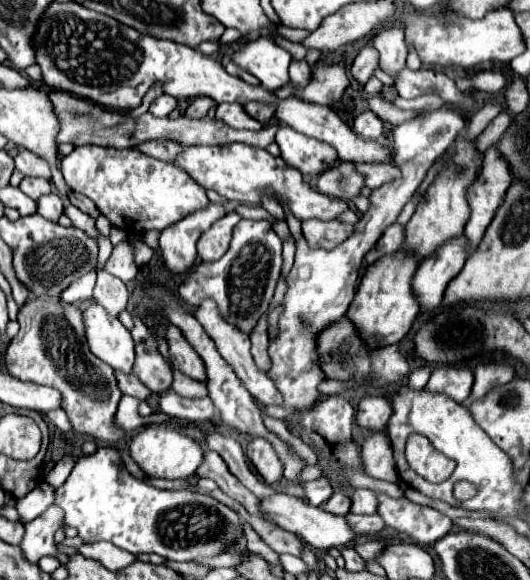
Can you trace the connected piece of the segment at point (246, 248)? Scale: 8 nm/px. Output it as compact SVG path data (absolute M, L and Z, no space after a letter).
M241 220L233 230L233 240L225 256L217 262L201 262L193 266L177 286L177 296L193 314L207 298L213 300L219 314L229 324L251 334L269 308L281 274L281 264L281 238L273 232L271 224L265 220Z

